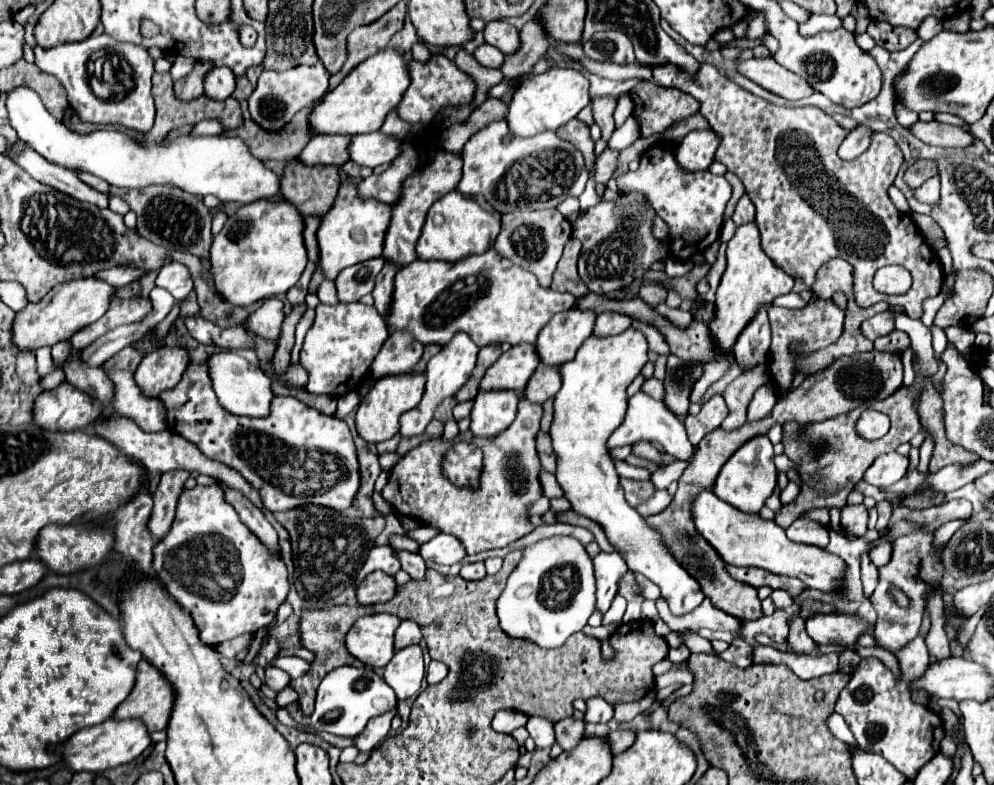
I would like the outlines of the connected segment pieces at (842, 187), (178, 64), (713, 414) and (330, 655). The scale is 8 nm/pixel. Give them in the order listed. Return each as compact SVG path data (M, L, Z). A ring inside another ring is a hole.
M551 42L557 52L563 56L569 56L571 60L579 62L587 72L609 78L609 80L629 80L639 78L653 82L657 86L665 88L679 88L693 98L701 102L701 114L709 120L709 126L717 130L721 136L719 150L715 154L717 162L723 162L729 172L733 172L745 186L747 196L757 208L757 228L761 232L761 248L767 252L767 256L773 260L777 268L781 268L791 278L799 278L805 286L813 284L813 278L823 262L831 258L845 258L853 266L853 292L855 292L855 304L861 308L869 308L881 300L889 302L891 306L905 308L909 318L921 318L923 316L923 300L933 298L941 292L943 286L943 268L939 262L937 252L927 244L921 230L917 230L911 214L899 212L893 202L889 200L889 186L893 184L899 166L903 164L903 154L893 138L889 138L883 132L875 132L871 146L867 152L857 156L851 162L845 162L837 156L837 148L847 136L847 130L843 130L829 114L821 112L819 108L791 108L791 106L775 106L767 100L761 100L747 90L741 90L735 82L729 82L729 78L721 76L715 66L701 62L695 74L683 72L675 64L661 64L661 66L647 66L647 64L615 64L615 62L597 62L585 56L583 48L579 44L565 44L565 42ZM887 264L899 264L905 266L911 276L913 284L911 288L901 296L885 296L873 290L873 274Z
M177 56L175 62L173 62L173 68L171 68L173 80L179 80L181 76L185 76L193 68L193 64L195 64L195 60L191 60L187 56Z
M715 394L711 400L707 400L697 416L689 414L685 418L685 428L687 428L687 436L691 444L699 444L705 434L719 428L725 414L727 410L725 410L725 400L721 398L721 394Z
M373 604L373 606L325 606L325 608L315 608L315 610L303 610L301 614L301 620L299 620L299 634L301 634L301 646L311 650L315 654L315 660L311 662L311 670L301 676L299 680L291 682L291 686L297 690L299 694L299 706L301 706L301 712L305 716L311 716L313 714L313 702L315 702L315 692L317 692L317 686L319 682L325 678L325 674L329 674L329 670L335 670L339 666L361 666L361 662L357 662L357 658L353 658L351 654L345 654L345 652L339 652L339 650L345 650L345 634L347 630L353 626L353 622L365 614L373 614L373 612L385 612L385 606L381 604Z

